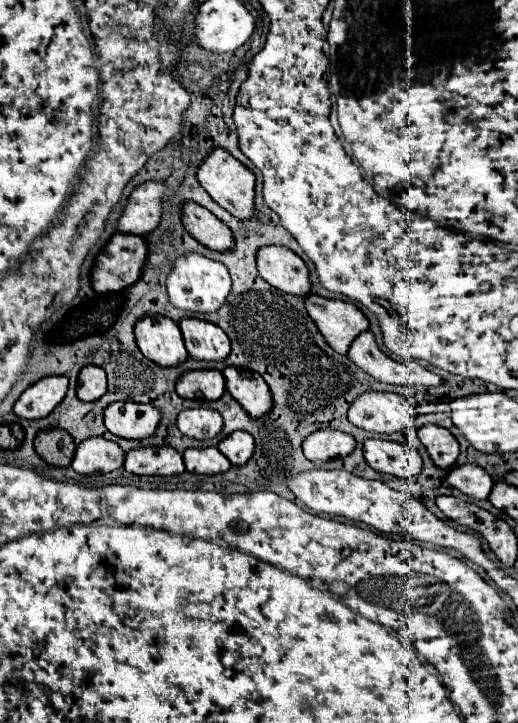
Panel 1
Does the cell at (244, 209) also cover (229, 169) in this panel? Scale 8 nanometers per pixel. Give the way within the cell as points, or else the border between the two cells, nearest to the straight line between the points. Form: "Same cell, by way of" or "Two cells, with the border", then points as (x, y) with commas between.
Same cell, by way of (234, 191)

